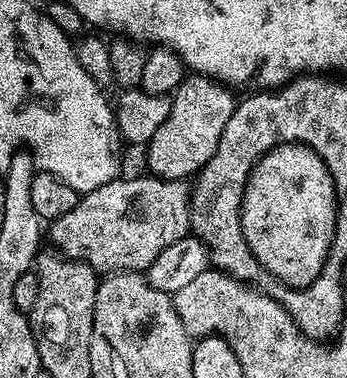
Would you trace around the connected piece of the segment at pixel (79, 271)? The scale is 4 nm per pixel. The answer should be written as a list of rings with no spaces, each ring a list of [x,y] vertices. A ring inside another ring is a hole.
[[[58,252],[39,253],[38,295],[34,298],[32,336],[44,336],[38,346],[90,346],[95,326],[94,305],[100,281],[99,275],[86,262],[76,262]]]

